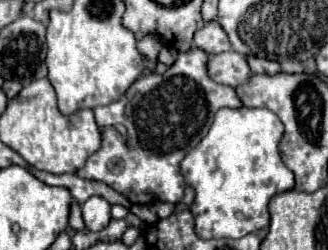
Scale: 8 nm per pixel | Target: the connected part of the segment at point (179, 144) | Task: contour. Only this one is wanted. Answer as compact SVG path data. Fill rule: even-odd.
M192 46L186 52L178 52L176 62L164 72L164 76L148 76L146 80L138 78L118 102L112 102L108 106L96 106L94 108L96 124L104 130L102 148L94 156L90 156L76 174L84 180L104 182L106 186L114 188L116 192L120 192L134 204L150 204L152 200L178 204L182 200L182 194L186 188L180 168L178 168L180 160L186 156L186 152L190 148L194 148L198 144L198 140L202 140L202 136L206 136L206 132L214 120L214 114L220 108L242 106L242 102L238 100L232 86L224 86L224 84L210 80L210 76L206 74L206 60L208 60L208 54L204 50ZM114 124L126 126L128 140L124 140L114 130Z

